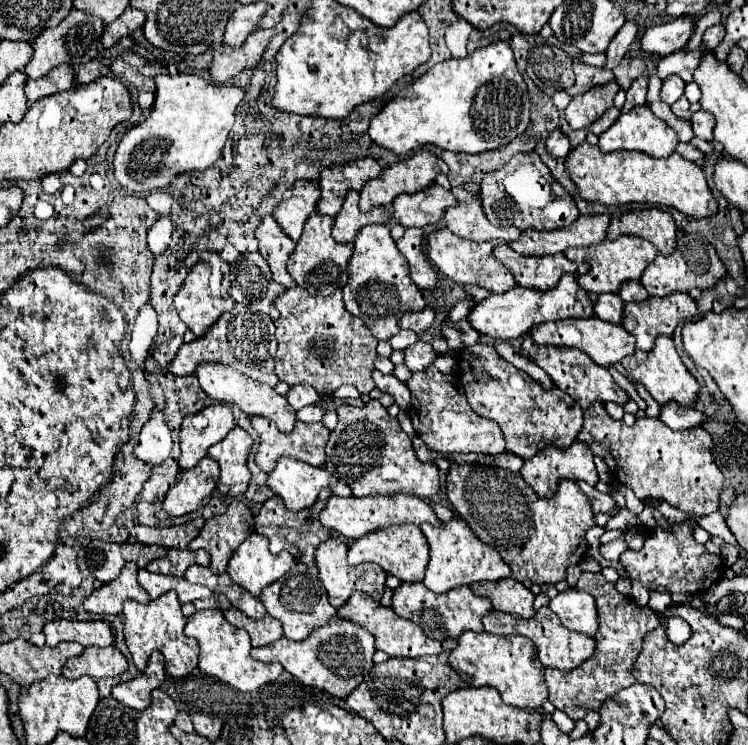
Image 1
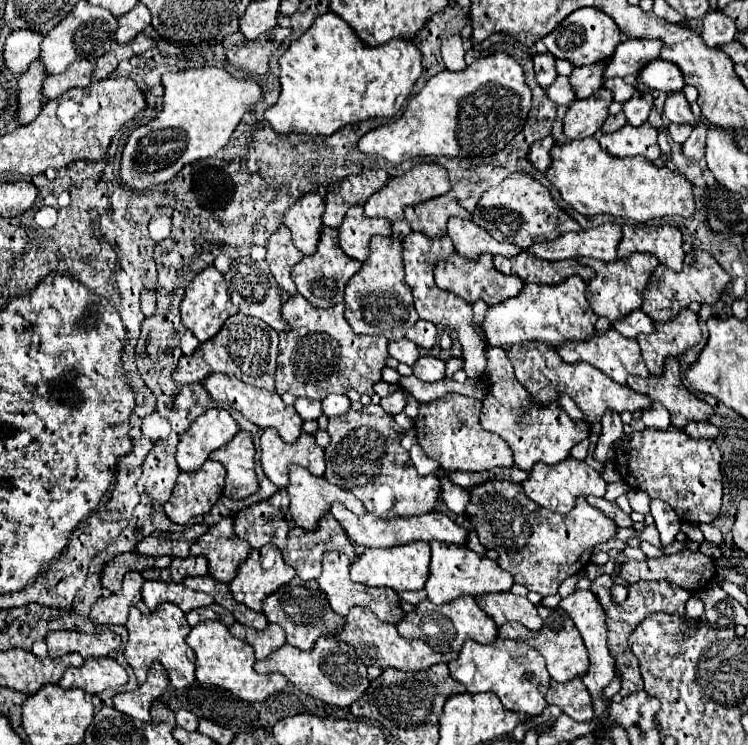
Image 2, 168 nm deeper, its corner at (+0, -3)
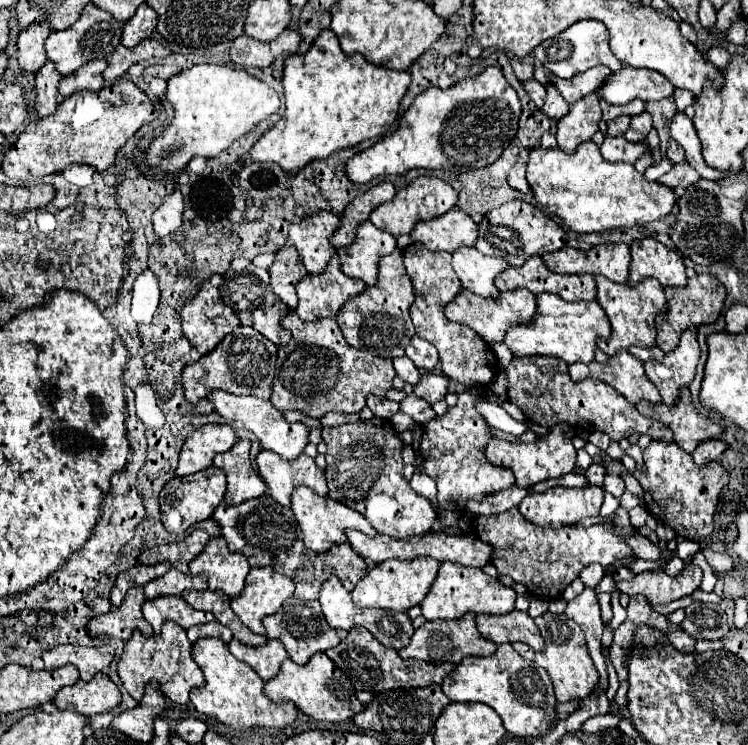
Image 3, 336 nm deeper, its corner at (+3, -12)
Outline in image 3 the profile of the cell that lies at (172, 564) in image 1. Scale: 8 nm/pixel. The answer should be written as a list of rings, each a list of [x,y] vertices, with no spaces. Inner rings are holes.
[[[178,570],[166,572],[166,576],[160,576],[158,580],[152,580],[144,586],[144,594],[148,600],[154,600],[158,596],[180,596],[184,590],[206,590],[208,580],[206,574],[182,574]]]

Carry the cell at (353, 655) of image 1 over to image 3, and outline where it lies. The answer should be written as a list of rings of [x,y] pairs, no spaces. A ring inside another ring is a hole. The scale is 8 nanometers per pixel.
[[[314,654],[304,666],[286,660],[282,664],[282,672],[278,672],[274,680],[266,682],[266,696],[270,696],[274,702],[290,700],[306,716],[322,722],[344,722],[364,710],[364,706],[356,698],[350,680],[346,680],[346,676],[334,666],[334,662],[326,654]]]

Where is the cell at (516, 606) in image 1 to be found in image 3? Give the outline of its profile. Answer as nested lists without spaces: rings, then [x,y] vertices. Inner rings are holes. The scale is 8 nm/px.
[[[514,610],[506,616],[476,616],[476,624],[480,634],[496,646],[504,642],[524,642],[536,652],[544,650],[540,630],[526,612]]]

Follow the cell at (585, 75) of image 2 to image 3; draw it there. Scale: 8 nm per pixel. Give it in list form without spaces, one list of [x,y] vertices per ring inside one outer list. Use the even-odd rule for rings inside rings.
[[[552,88],[546,92],[546,100],[544,100],[544,106],[540,108],[548,118],[554,118],[554,120],[558,120],[558,118],[562,118],[562,116],[566,116],[566,112],[568,112],[568,104],[566,104],[566,100],[562,100],[562,96],[558,96],[558,92],[552,92]]]

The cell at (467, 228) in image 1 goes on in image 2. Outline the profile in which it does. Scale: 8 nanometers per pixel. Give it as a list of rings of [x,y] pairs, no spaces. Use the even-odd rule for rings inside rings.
[[[459,217],[449,219],[447,235],[451,237],[455,249],[465,257],[479,257],[481,253],[515,257],[517,253],[521,253],[521,247],[517,247],[513,243],[495,241],[485,229],[477,227],[469,219],[459,219]]]

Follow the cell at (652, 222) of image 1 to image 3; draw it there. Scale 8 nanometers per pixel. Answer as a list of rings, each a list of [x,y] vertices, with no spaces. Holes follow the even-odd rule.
[[[654,238],[634,240],[632,248],[632,264],[630,264],[630,288],[640,284],[644,278],[654,276],[664,288],[666,286],[686,286],[686,266],[682,258],[668,250],[662,242]]]

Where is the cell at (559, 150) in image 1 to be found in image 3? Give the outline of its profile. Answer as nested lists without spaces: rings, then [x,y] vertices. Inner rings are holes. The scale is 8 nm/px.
[[[522,150],[518,162],[514,164],[514,168],[512,168],[510,174],[508,174],[508,184],[510,184],[514,190],[524,192],[524,194],[530,192],[530,186],[528,186],[528,182],[526,182],[526,164],[528,164],[528,154],[530,154],[530,150]]]

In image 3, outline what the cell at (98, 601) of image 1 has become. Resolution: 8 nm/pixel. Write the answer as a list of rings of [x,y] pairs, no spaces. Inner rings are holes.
[[[142,586],[130,588],[124,602],[118,608],[112,608],[108,614],[100,614],[88,622],[90,636],[108,636],[130,640],[134,630],[140,630],[142,636],[152,636],[150,624],[142,616],[142,604],[146,602]]]

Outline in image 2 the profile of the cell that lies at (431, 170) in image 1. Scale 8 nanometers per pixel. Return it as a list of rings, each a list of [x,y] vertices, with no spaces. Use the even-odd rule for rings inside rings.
[[[421,163],[421,165],[411,167],[405,175],[389,179],[389,183],[381,191],[371,195],[365,203],[365,217],[385,217],[389,221],[399,221],[403,219],[403,209],[407,205],[417,205],[421,201],[445,195],[449,189],[451,185],[449,185],[445,167],[441,167],[439,163]]]

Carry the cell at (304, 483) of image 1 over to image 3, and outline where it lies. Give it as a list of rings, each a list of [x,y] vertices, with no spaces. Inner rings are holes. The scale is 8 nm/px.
[[[298,486],[292,494],[292,512],[304,532],[304,544],[306,548],[310,548],[312,552],[328,552],[332,546],[336,544],[346,544],[346,530],[352,528],[352,530],[360,530],[368,536],[376,536],[378,532],[372,528],[372,524],[362,516],[358,514],[356,510],[348,508],[346,504],[338,502],[338,500],[332,500],[328,496],[318,496],[316,492],[310,492],[308,488],[302,488]]]

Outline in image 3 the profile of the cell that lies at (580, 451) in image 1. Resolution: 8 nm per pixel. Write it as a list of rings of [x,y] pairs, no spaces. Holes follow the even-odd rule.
[[[554,486],[554,488],[548,488],[544,494],[528,494],[518,506],[518,510],[526,520],[542,528],[560,528],[560,526],[572,526],[582,518],[598,516],[602,502],[604,502],[604,490],[598,486],[586,486],[586,488]]]

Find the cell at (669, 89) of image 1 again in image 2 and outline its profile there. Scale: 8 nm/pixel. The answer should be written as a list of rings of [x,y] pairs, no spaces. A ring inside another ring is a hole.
[[[675,91],[669,93],[665,107],[663,107],[663,115],[665,119],[669,119],[671,123],[691,123],[693,127],[697,127],[699,123],[703,123],[701,117],[693,117],[689,111],[689,103],[685,99],[683,91]]]

